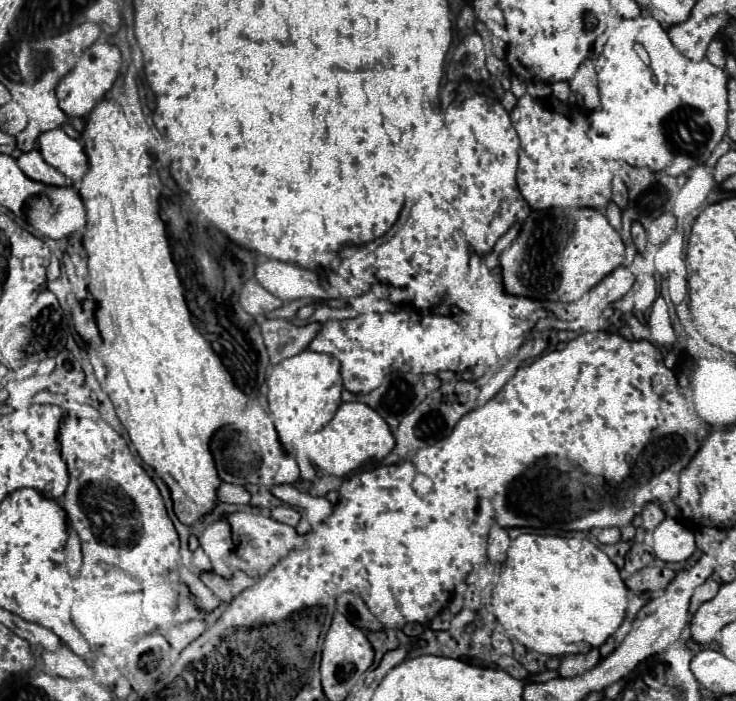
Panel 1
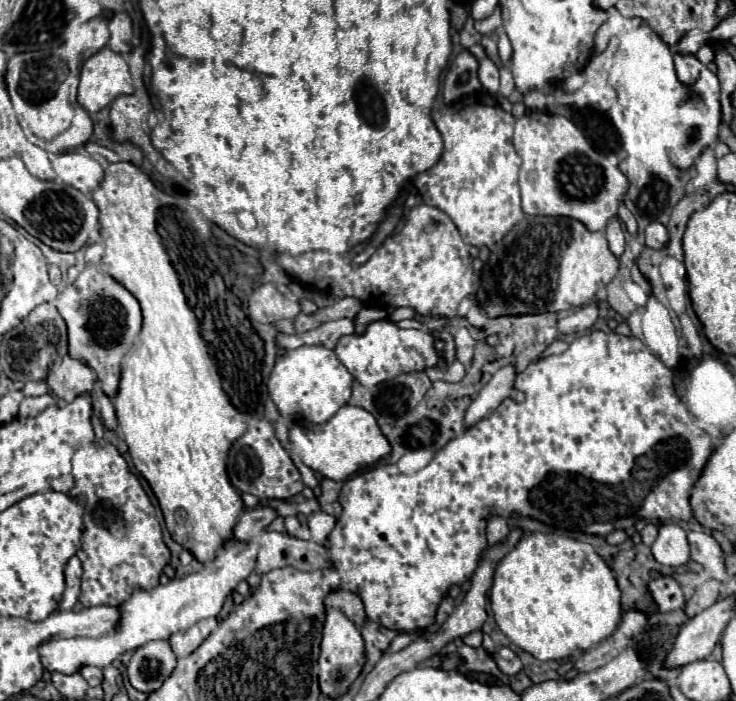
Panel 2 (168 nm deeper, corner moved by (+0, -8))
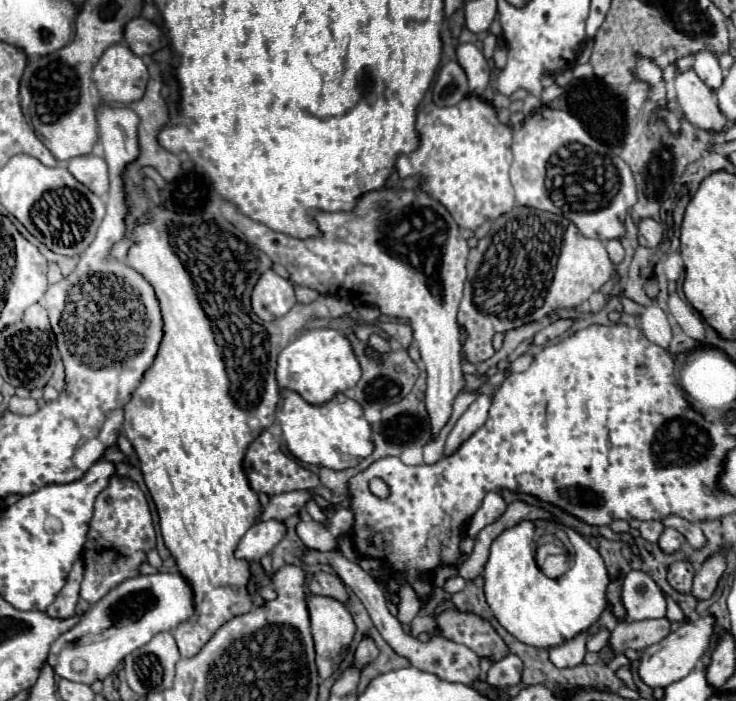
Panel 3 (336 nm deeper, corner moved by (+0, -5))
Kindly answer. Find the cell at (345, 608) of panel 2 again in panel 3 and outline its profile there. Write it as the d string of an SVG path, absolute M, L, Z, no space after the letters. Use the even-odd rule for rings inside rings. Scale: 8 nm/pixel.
M323 570L311 574L309 580L307 580L307 588L311 590L311 594L333 596L335 600L341 600L343 604L347 604L347 590L335 574L329 574L329 572L323 572Z

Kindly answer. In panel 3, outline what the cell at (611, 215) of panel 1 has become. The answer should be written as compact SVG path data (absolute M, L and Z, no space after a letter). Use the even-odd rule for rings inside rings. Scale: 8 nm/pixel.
M611 240L607 242L607 252L609 252L609 258L613 264L619 264L623 260L623 246L619 240Z

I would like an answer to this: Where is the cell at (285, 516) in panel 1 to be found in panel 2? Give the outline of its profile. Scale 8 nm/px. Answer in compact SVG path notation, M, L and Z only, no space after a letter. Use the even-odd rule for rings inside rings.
M285 517L285 529L289 535L297 539L309 539L309 529L305 523L301 523L297 517Z

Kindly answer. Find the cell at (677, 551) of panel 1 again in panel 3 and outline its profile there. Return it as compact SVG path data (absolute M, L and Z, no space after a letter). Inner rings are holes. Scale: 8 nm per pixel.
M665 528L665 532L661 534L659 538L659 546L663 552L671 554L671 552L677 552L681 546L683 546L685 538L675 530L675 528Z

